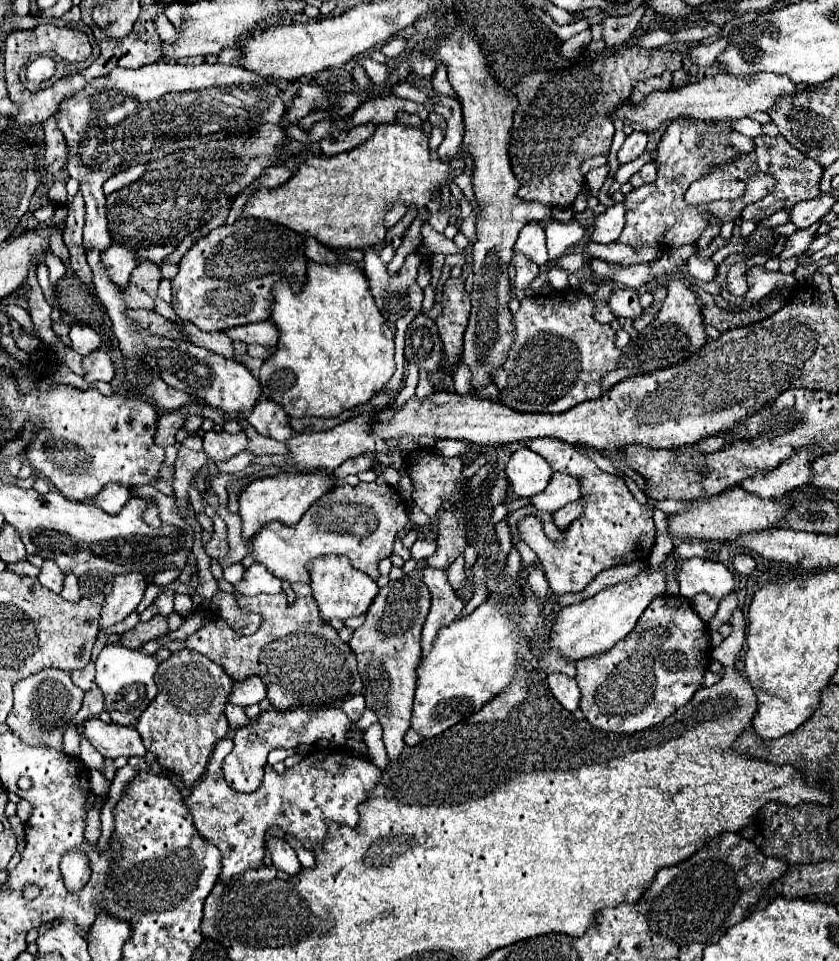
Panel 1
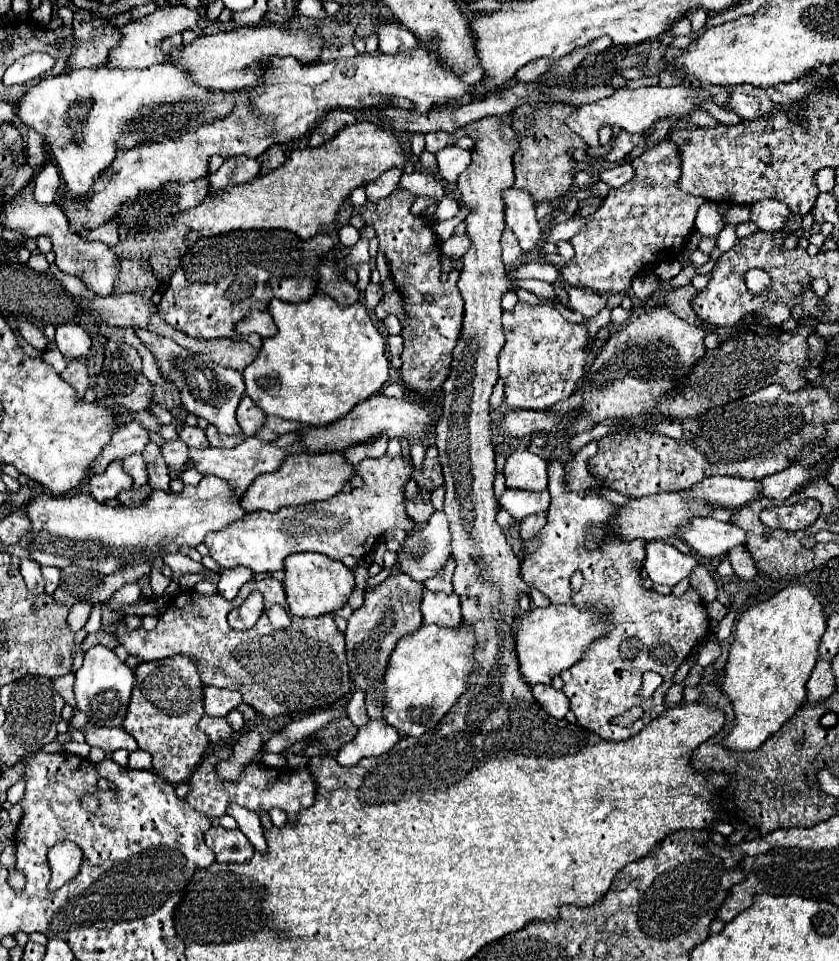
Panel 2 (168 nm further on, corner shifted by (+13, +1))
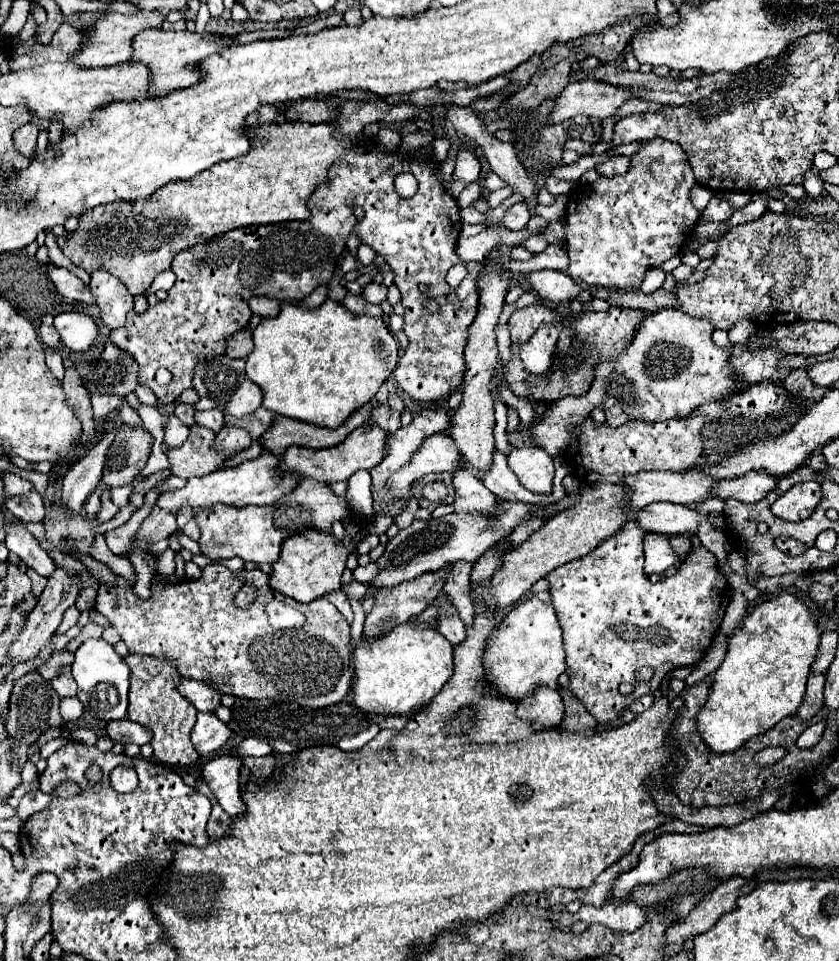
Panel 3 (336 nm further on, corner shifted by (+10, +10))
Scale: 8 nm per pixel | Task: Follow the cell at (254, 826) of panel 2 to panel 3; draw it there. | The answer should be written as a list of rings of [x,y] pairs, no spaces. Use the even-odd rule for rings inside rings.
[[[217,757],[211,759],[203,769],[203,779],[215,793],[219,805],[225,809],[229,817],[239,819],[247,815],[247,805],[241,797],[241,783],[239,783],[239,767],[243,761],[239,757]]]

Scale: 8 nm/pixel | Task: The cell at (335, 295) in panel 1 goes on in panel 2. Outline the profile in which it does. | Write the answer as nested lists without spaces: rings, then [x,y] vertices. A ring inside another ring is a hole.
[[[316,292],[310,300],[300,304],[272,300],[270,314],[274,316],[278,332],[270,338],[262,338],[262,348],[256,360],[242,372],[246,394],[268,416],[296,420],[310,426],[328,426],[344,418],[356,404],[376,394],[388,380],[386,340],[372,324],[362,302],[340,308],[330,296],[326,296],[324,292]]]

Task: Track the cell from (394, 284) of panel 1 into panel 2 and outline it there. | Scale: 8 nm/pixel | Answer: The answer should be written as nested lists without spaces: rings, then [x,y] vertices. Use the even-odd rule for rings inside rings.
[[[368,284],[366,292],[364,292],[364,304],[366,304],[366,308],[374,310],[380,300],[382,300],[382,286],[380,284]]]

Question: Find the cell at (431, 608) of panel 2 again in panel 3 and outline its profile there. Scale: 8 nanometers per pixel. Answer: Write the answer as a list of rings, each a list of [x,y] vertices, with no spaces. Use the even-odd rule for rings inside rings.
[[[443,609],[439,619],[437,619],[437,631],[441,635],[445,635],[445,639],[449,639],[451,645],[457,645],[465,639],[465,625],[457,615],[447,615],[447,611]]]

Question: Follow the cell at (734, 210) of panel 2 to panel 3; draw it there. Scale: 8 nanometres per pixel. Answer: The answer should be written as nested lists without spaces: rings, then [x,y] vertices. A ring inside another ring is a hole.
[[[713,197],[707,205],[707,209],[701,213],[701,219],[707,221],[727,221],[733,213],[733,205],[723,197]]]

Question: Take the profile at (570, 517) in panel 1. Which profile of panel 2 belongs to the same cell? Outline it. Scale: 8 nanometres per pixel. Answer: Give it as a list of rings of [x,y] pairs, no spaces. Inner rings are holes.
[[[546,512],[524,518],[520,522],[520,540],[522,542],[528,542],[530,538],[534,538],[544,528],[544,524],[546,524]]]

